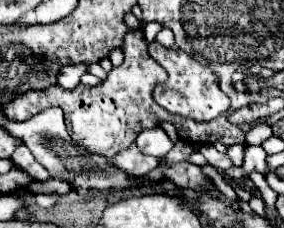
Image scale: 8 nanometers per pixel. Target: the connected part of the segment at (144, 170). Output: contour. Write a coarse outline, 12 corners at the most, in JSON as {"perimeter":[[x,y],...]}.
{"perimeter":[[135,143],[119,151],[111,165],[133,177],[143,177],[159,159],[143,155]]}

